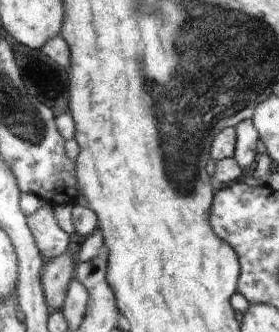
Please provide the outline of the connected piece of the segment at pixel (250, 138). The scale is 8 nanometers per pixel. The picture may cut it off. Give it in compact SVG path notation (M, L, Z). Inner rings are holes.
M247 119L236 125L235 133L235 147L232 157L239 163L242 170L247 169L261 152L257 129L255 129L252 119Z

